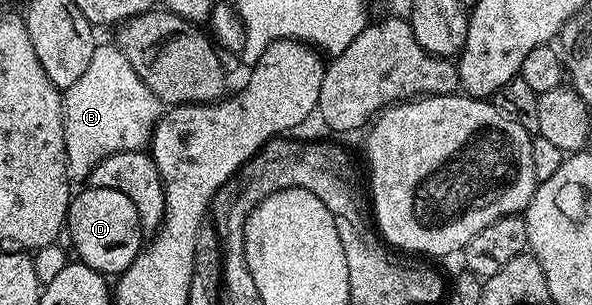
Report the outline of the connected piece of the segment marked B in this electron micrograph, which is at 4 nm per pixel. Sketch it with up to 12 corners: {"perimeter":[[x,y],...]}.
{"perimeter":[[117,45],[62,99],[66,171],[85,183],[143,149],[164,103]]}

